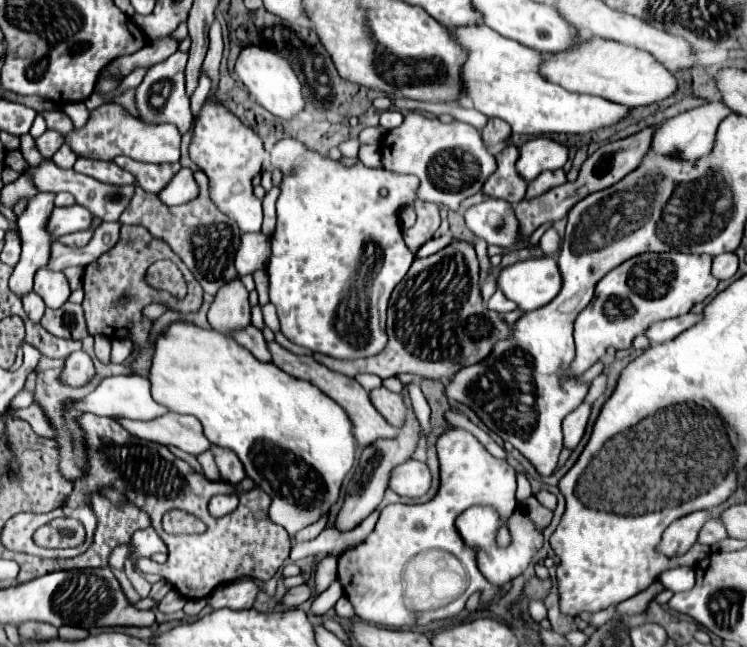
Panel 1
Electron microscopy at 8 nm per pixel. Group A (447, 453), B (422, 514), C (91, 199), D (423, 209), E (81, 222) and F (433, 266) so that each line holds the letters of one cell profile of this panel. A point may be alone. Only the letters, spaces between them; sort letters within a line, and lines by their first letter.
A B
C
D
E
F

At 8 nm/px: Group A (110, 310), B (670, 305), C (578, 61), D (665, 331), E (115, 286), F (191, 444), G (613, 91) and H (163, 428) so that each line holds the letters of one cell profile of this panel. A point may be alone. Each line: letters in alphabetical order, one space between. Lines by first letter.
A E
B
C G
D
F H

